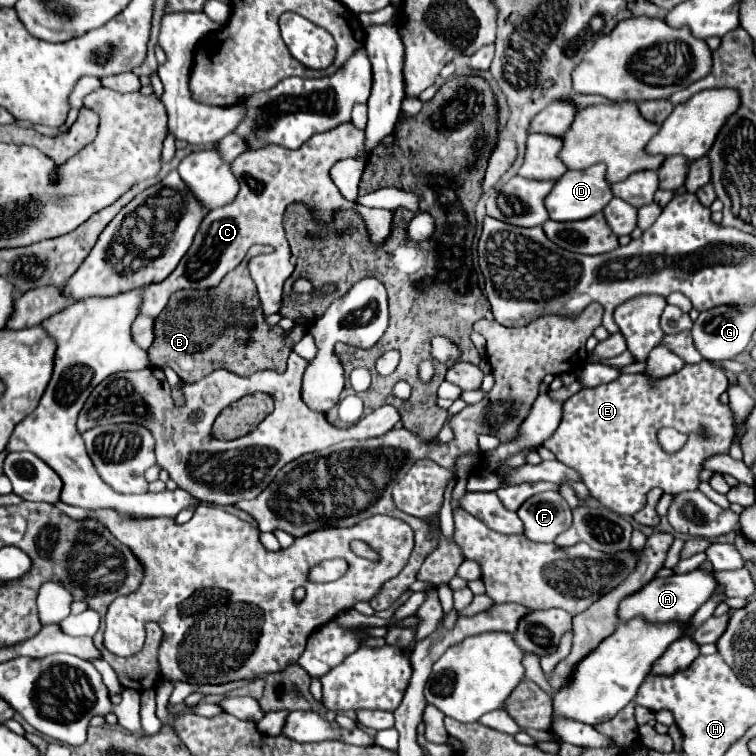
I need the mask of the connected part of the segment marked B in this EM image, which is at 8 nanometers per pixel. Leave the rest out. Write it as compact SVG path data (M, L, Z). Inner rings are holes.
M254 246L238 268L214 288L208 290L178 290L170 296L168 306L156 318L156 340L148 354L156 368L172 366L182 382L198 382L218 368L234 374L248 376L264 368L286 370L286 360L292 346L300 340L302 332L296 328L288 338L282 336L280 326L266 322L262 306L258 304L256 286L248 272L250 258L272 252L270 246ZM250 340L250 344L244 344Z

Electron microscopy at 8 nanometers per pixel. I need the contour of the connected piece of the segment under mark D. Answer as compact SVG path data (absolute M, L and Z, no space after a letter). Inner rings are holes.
M594 164L586 170L568 170L548 194L546 210L554 222L576 222L602 212L612 198L614 194L606 180L606 164Z

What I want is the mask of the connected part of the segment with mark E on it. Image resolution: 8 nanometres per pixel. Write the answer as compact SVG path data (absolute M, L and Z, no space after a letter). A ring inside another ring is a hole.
M702 360L700 364L686 364L682 370L662 378L652 380L642 374L622 374L618 380L610 384L600 384L598 388L582 388L572 398L564 402L564 414L558 430L544 442L544 446L553 452L556 459L580 472L582 482L588 486L590 494L600 500L606 508L632 516L646 504L646 492L652 488L660 488L666 494L696 490L700 484L700 472L704 470L704 462L716 454L728 454L732 436L736 432L734 416L728 404L720 402L720 394L726 392L728 378L724 368ZM662 426L672 426L680 432L688 434L688 442L684 450L676 454L666 454L658 440L656 432Z

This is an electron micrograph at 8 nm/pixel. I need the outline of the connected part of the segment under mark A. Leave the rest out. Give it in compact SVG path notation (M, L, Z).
M700 568L692 570L688 574L674 574L670 578L654 578L640 592L636 592L636 594L632 594L620 602L618 616L620 616L620 620L644 616L650 622L672 622L672 620L686 622L710 598L716 584L718 582L714 578L714 572L702 572Z

